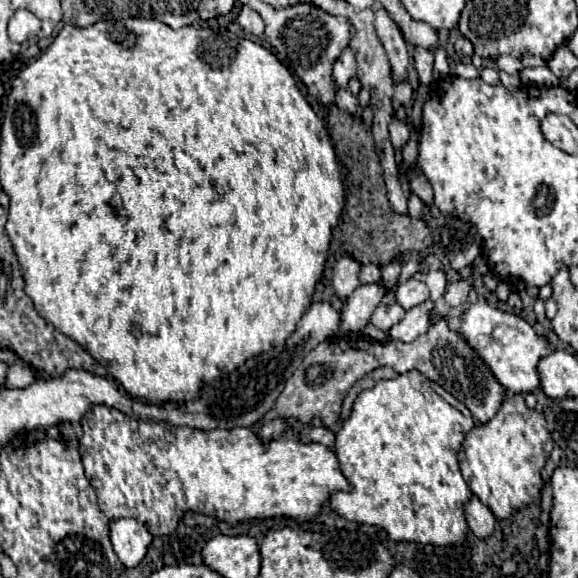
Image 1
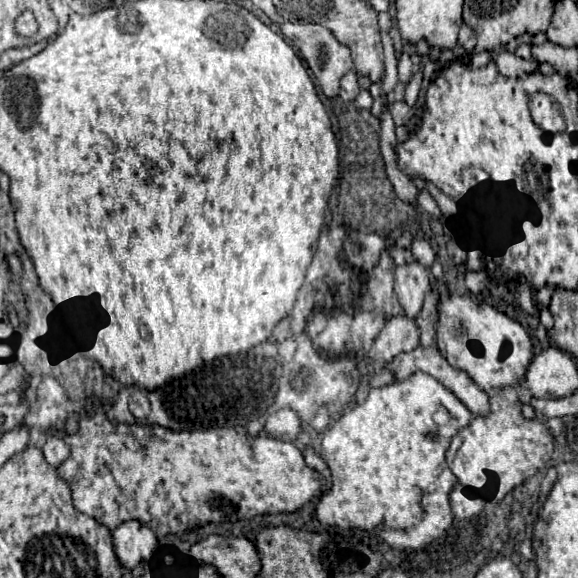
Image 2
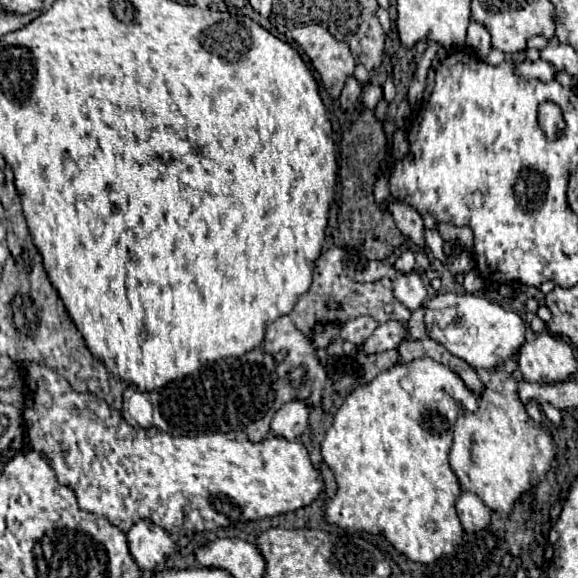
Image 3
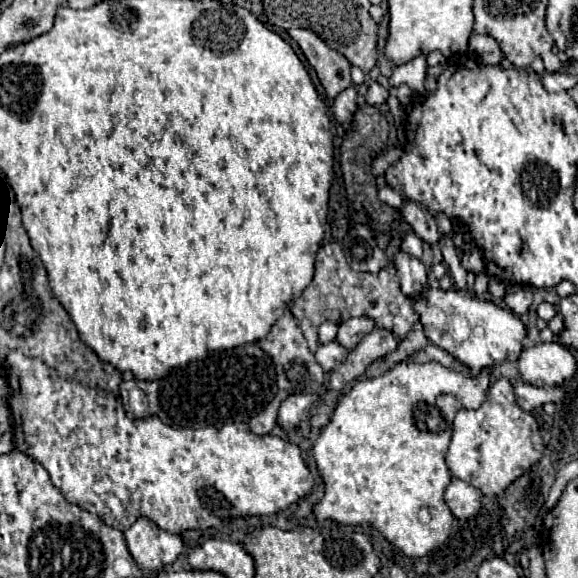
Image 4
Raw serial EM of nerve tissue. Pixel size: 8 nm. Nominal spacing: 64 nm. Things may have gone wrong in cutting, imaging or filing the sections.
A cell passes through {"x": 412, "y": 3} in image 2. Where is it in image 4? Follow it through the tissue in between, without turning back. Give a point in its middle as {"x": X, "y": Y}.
{"x": 431, "y": 5}

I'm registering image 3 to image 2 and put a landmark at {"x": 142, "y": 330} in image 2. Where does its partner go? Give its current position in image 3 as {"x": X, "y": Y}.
{"x": 143, "y": 333}

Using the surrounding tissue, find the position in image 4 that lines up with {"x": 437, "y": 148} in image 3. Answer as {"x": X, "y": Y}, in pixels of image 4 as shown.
{"x": 442, "y": 144}

